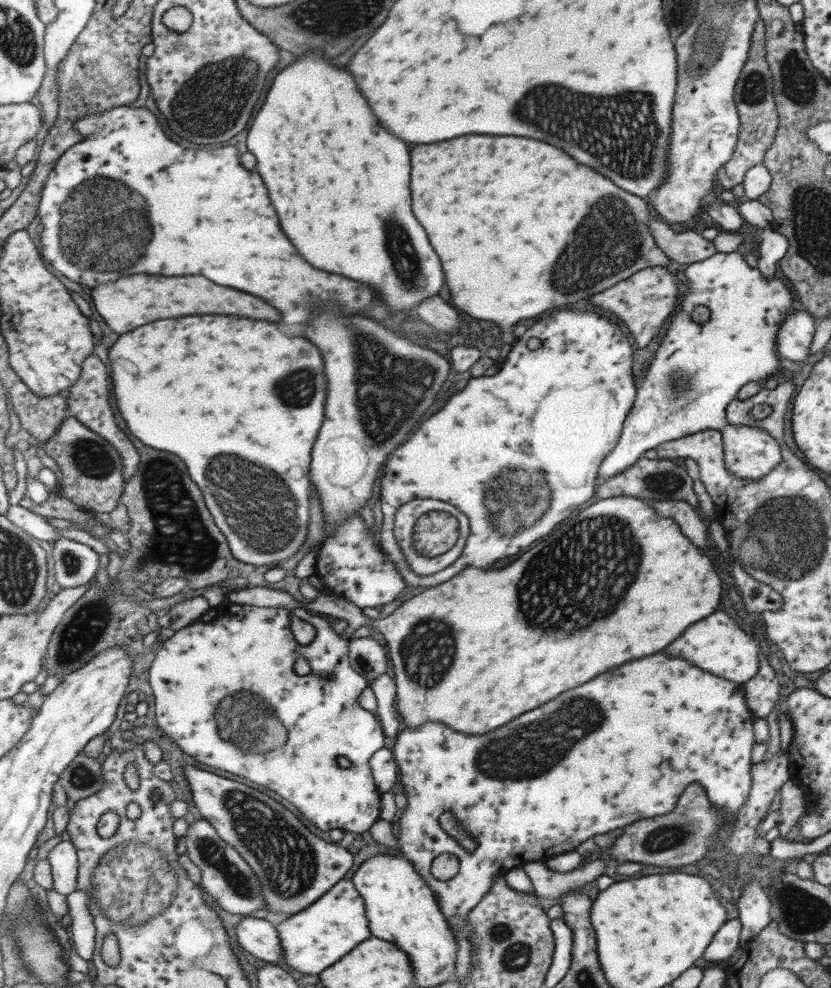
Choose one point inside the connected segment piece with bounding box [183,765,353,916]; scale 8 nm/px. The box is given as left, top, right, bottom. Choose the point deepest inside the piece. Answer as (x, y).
(295, 868)

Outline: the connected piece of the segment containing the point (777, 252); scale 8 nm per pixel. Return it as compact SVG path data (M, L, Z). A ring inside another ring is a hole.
M763 229L759 238L759 257L755 260L759 272L766 278L773 278L778 260L783 258L788 243L783 236L772 229Z

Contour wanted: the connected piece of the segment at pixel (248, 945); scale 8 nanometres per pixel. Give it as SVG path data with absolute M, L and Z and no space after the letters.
M243 918L235 930L236 941L247 952L267 963L280 964L282 950L270 920Z

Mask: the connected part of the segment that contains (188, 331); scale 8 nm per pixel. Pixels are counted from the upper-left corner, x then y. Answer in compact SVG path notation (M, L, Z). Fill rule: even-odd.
M215 314L215 316L187 316L179 320L159 320L143 328L137 328L135 332L127 332L109 350L109 360L113 360L110 362L111 378L115 382L112 393L116 398L118 410L133 435L151 448L173 452L187 462L191 478L203 488L202 493L207 498L206 505L218 527L223 528L222 531L229 540L230 549L235 558L258 567L275 566L279 570L282 560L289 559L300 549L305 540L309 520L311 483L308 466L312 444L323 420L326 386L326 378L322 371L322 358L317 348L303 338L283 336L277 330L277 326L271 322L257 322L257 320L249 320L241 316L217 316Z

